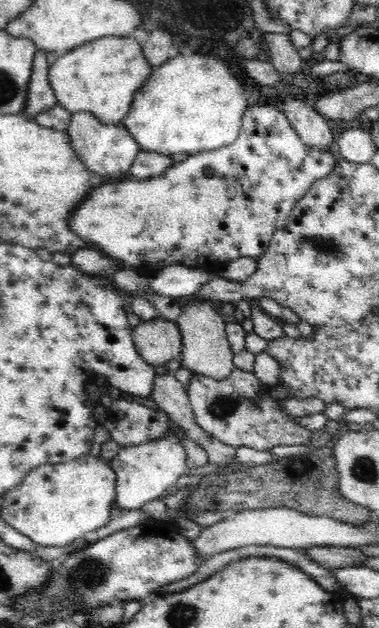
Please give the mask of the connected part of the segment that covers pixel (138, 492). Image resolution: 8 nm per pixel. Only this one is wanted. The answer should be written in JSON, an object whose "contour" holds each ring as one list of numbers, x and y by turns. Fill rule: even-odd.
{"contour":[[170,426,170,432,165,438,135,446,122,446,117,456,109,460,117,477,114,501,121,510,141,509,155,498,168,499,173,489,184,482,187,453,179,440]]}

